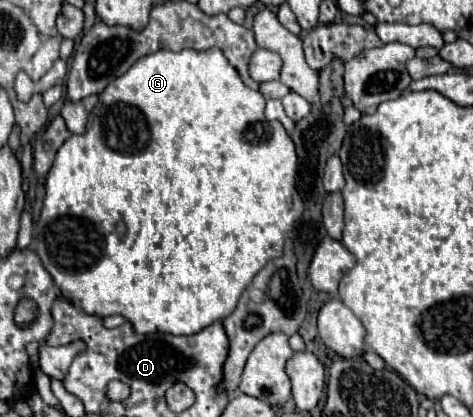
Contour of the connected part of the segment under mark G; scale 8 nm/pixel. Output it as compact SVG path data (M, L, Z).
M214 47L210 51L184 49L180 53L158 51L138 59L124 75L114 79L100 95L98 105L92 109L84 135L72 135L56 155L56 161L46 177L46 197L38 219L38 245L36 253L44 269L52 275L62 295L88 315L126 317L136 333L170 333L170 335L194 335L210 323L222 321L236 309L238 297L252 283L254 275L274 257L282 255L282 247L288 231L304 211L302 197L296 191L298 157L294 143L280 121L266 121L266 99L246 87L238 71L228 63L224 53Z

